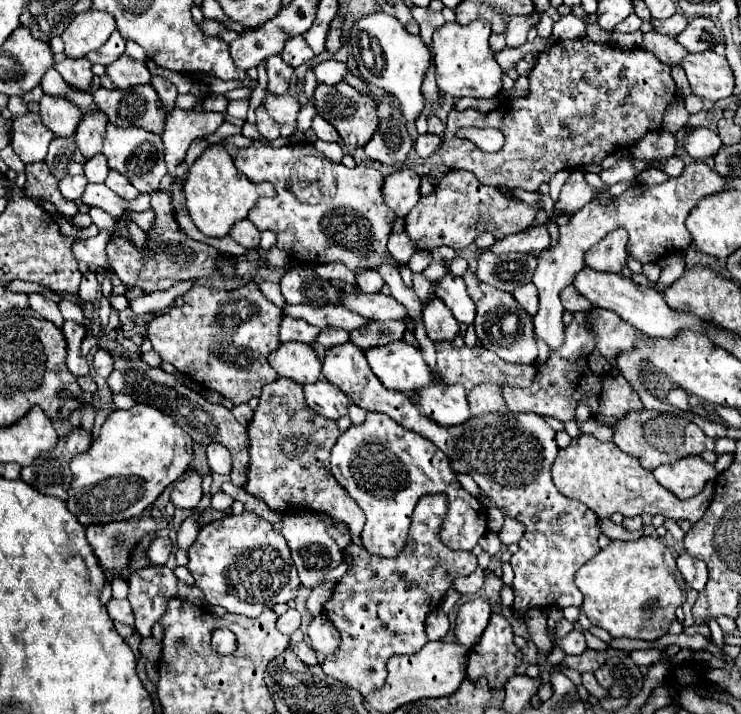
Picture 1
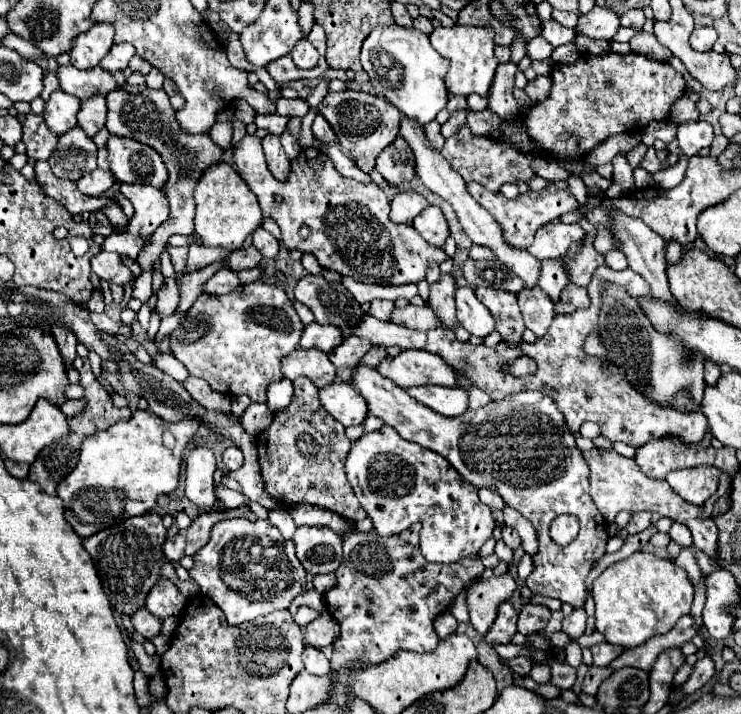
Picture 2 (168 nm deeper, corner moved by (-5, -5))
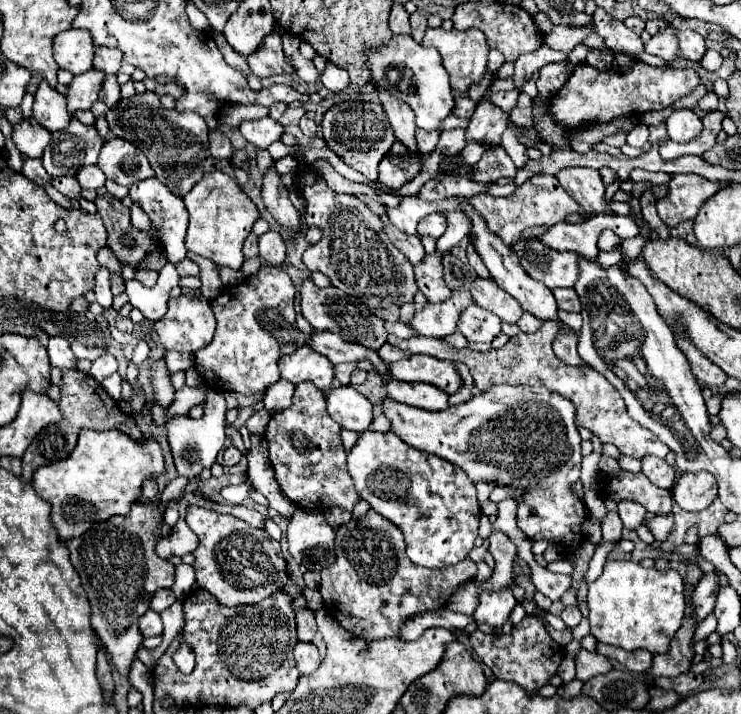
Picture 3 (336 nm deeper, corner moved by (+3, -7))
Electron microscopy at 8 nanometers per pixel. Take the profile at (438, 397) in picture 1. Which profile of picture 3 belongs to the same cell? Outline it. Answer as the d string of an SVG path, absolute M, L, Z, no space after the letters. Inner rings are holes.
M387 382L387 394L397 402L433 412L445 410L449 406L449 394L423 382Z

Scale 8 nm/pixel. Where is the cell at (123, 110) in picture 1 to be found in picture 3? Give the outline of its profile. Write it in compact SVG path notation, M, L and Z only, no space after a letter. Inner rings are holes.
M151 90L135 94L133 98L123 98L113 108L105 106L99 100L91 106L91 112L95 118L103 116L109 122L109 130L113 136L125 138L127 142L133 142L133 146L143 150L157 174L157 180L161 180L179 198L183 198L205 172L215 168L215 158L209 152L209 128L205 120L195 112L177 112L163 108L159 96Z

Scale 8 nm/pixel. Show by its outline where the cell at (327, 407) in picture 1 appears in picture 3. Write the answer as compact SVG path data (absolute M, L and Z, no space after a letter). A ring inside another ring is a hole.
M337 386L327 394L327 412L345 430L365 432L373 422L373 404L353 386Z

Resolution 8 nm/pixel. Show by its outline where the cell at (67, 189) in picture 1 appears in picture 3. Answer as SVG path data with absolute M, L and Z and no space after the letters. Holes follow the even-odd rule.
M83 166L77 172L77 180L83 190L97 190L105 184L105 174L97 166Z

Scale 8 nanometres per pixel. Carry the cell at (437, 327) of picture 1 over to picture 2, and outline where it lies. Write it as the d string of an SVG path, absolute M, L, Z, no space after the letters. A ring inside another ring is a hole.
M441 274L441 278L429 286L429 302L427 302L427 306L433 308L443 326L451 330L457 328L455 290L457 290L455 278L451 274Z

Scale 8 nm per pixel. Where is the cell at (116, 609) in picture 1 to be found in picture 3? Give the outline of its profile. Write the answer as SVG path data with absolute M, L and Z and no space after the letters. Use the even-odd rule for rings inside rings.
M147 610L147 612L139 618L139 632L141 632L143 638L161 634L161 632L163 632L163 624L161 624L159 614L153 612L153 610Z

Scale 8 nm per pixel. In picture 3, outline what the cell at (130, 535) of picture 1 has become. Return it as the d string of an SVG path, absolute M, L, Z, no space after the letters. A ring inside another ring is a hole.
M133 504L127 516L113 516L95 524L83 536L65 540L71 554L71 564L81 576L91 602L91 626L109 652L121 674L127 674L131 660L143 638L137 630L137 618L149 610L149 598L175 582L175 566L155 554L155 544L161 536L163 516L153 504Z

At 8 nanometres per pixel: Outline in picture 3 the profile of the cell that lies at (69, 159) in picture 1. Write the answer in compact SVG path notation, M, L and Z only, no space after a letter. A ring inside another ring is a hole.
M73 118L65 130L51 134L51 146L43 156L43 166L51 176L75 176L83 166L97 164L101 146L103 142L95 126L85 126L77 118ZM67 138L73 140L71 148L67 148L63 154L57 154L55 148Z

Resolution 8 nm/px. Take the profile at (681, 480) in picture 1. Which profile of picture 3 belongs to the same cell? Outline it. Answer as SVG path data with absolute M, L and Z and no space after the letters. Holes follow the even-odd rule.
M683 472L677 484L671 488L673 500L683 508L691 512L705 510L711 506L711 502L717 496L717 482L713 474L701 472Z

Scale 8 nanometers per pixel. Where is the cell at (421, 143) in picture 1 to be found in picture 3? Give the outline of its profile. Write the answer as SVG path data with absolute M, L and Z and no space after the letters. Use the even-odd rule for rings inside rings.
M417 130L417 144L421 154L431 154L439 144L439 136L441 136L441 130L431 130L431 132Z

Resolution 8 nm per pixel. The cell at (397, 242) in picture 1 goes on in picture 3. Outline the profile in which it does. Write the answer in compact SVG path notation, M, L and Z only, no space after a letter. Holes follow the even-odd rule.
M435 212L435 214L429 214L425 216L419 224L417 224L417 234L423 238L423 236L431 236L431 238L441 238L445 234L445 228L447 228L447 220L443 214Z

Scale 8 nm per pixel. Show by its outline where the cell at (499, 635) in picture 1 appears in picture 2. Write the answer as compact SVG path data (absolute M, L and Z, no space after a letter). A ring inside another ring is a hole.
M503 602L497 608L497 618L495 618L493 626L489 628L485 640L489 644L493 644L493 642L507 644L507 642L511 642L515 632L517 632L517 612L515 612L511 602Z

